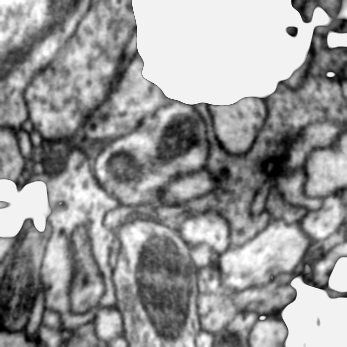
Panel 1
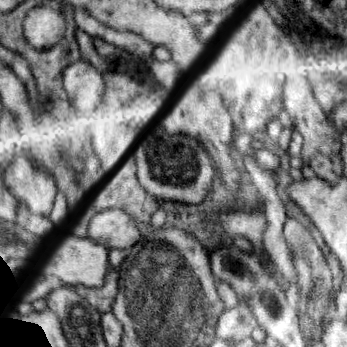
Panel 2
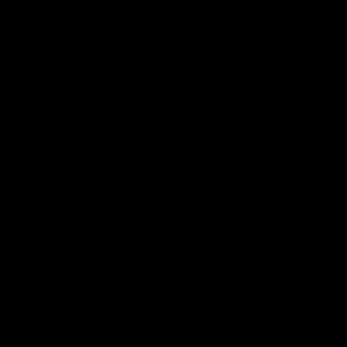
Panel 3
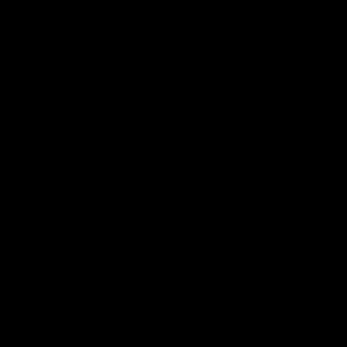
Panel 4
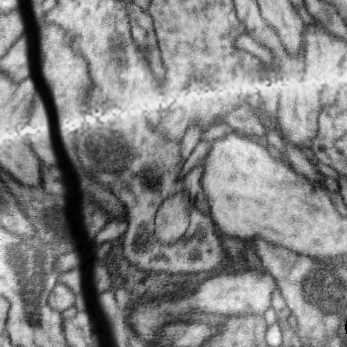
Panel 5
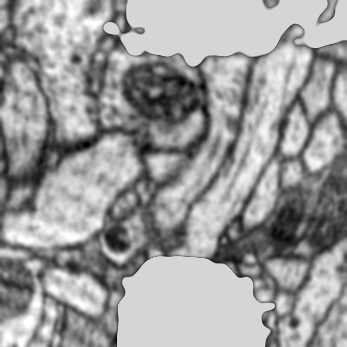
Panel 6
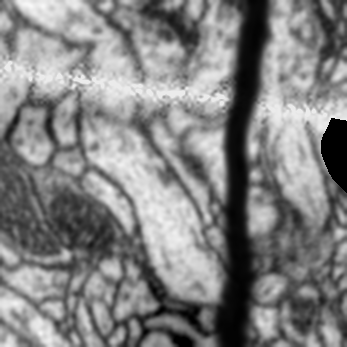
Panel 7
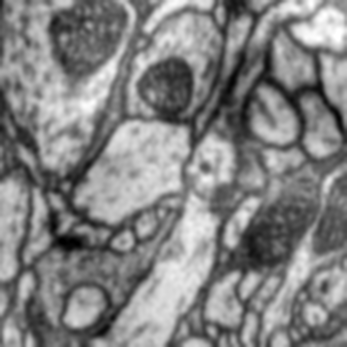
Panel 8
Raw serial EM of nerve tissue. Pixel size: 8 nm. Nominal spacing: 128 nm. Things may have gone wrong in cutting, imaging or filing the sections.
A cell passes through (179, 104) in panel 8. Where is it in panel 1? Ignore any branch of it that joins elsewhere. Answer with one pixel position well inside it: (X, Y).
(79, 79)

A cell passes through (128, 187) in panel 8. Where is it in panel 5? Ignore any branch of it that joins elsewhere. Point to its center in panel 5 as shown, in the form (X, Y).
(253, 193)

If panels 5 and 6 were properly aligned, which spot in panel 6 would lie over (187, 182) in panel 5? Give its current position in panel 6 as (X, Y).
(129, 185)

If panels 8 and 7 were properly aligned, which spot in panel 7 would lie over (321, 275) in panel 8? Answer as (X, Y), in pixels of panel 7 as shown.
(43, 274)

